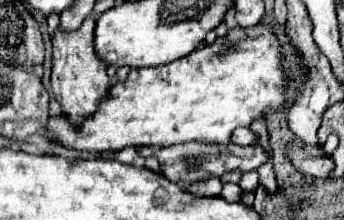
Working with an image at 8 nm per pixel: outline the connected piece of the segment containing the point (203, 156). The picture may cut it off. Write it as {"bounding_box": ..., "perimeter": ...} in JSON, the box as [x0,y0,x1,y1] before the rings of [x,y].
{"bounding_box":[156,143,268,183],"perimeter":[[[182,143],[182,145],[172,145],[172,147],[158,149],[156,151],[156,159],[162,165],[164,177],[168,177],[170,181],[190,183],[190,181],[206,179],[208,175],[220,177],[222,173],[232,171],[232,169],[242,169],[244,173],[252,171],[252,169],[258,169],[260,165],[266,163],[268,153],[260,145],[252,145],[252,147],[240,147],[240,145],[212,147],[212,145],[206,145],[206,143]]]}

